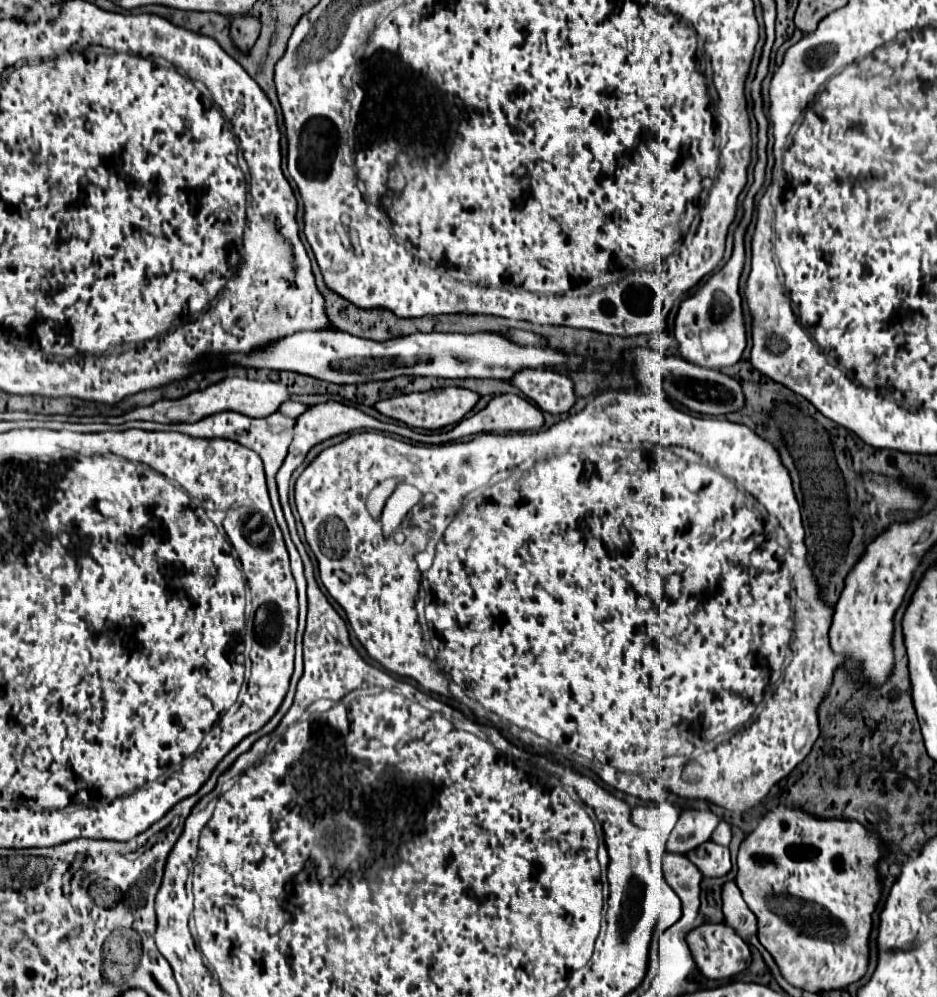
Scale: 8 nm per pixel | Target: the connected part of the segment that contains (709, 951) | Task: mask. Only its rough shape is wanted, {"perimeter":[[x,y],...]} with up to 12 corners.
{"perimeter":[[725,924],[687,934],[705,978],[731,978],[751,962],[749,946]]}

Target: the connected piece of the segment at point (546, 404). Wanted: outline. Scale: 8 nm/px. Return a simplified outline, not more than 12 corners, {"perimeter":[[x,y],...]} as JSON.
{"perimeter":[[519,370],[511,384],[549,414],[577,402],[573,380]]}

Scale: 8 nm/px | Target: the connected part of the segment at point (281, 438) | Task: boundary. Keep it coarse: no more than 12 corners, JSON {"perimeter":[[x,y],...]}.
{"perimeter":[[219,412],[195,424],[153,430],[235,440],[257,452],[271,500],[275,474],[293,440],[295,418]]}

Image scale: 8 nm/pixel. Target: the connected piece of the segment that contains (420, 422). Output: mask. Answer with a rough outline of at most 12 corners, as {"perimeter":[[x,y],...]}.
{"perimeter":[[457,386],[401,394],[375,410],[411,428],[457,424],[479,394]]}

